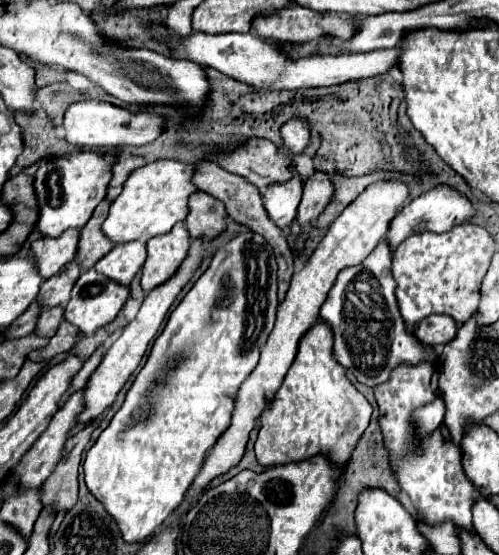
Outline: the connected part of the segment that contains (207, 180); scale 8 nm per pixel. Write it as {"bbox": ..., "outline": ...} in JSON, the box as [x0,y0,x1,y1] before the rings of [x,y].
{"bbox":[192,161,294,301],"outline":[[[210,161],[198,163],[198,165],[194,167],[192,183],[194,183],[200,191],[206,191],[206,193],[214,195],[216,199],[220,199],[220,201],[228,207],[228,215],[230,215],[234,221],[244,223],[244,225],[248,225],[254,233],[264,235],[264,239],[272,245],[274,255],[276,255],[276,261],[278,261],[278,299],[282,301],[284,295],[286,295],[286,291],[288,291],[292,273],[294,273],[294,253],[292,253],[292,249],[288,247],[286,231],[282,231],[280,227],[276,227],[276,225],[268,219],[268,213],[266,213],[266,209],[264,209],[264,205],[262,205],[262,195],[260,195],[260,191],[258,191],[252,183],[248,183],[246,179],[242,179],[240,175],[228,173],[228,171],[224,171],[222,167],[218,167],[216,163],[210,163]]]}

